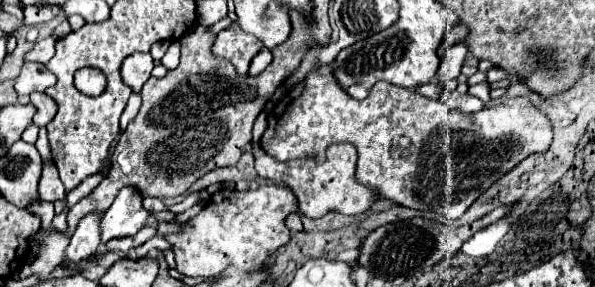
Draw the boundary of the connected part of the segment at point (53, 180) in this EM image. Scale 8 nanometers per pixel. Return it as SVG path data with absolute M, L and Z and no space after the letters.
M53 160L43 163L43 170L39 180L38 191L41 199L47 201L47 203L55 203L55 201L63 201L65 209L67 207L67 193L65 193L65 187L55 171L55 165L53 165Z

